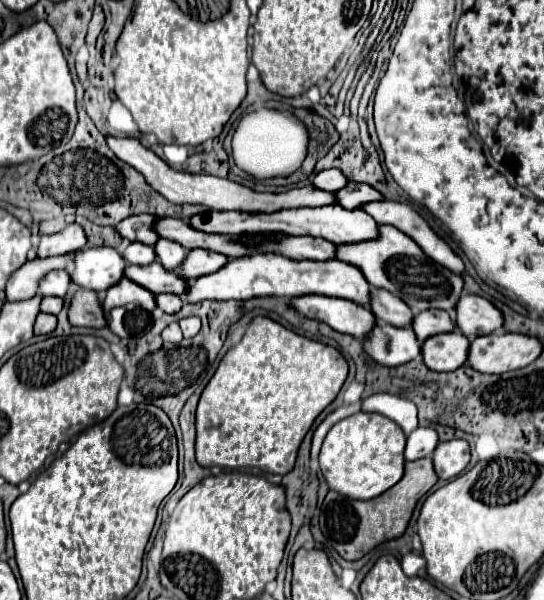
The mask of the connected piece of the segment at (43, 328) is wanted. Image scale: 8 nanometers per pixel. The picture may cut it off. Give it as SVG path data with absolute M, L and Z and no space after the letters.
M40 314L34 324L36 334L50 334L56 330L56 326L58 326L58 318L52 314Z

